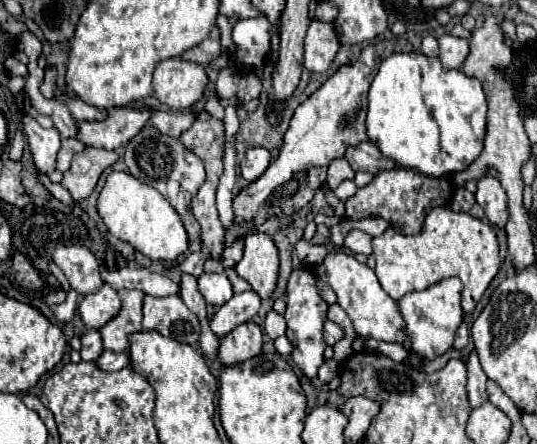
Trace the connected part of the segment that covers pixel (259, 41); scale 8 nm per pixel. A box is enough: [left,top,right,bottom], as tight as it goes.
[232,18,270,70]

